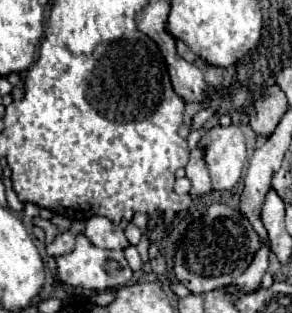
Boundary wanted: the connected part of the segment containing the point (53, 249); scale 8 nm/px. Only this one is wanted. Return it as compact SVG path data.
M65 231L65 233L59 233L55 237L55 241L51 245L47 245L47 255L51 257L59 257L59 255L65 255L73 249L75 245L75 235L71 231Z

